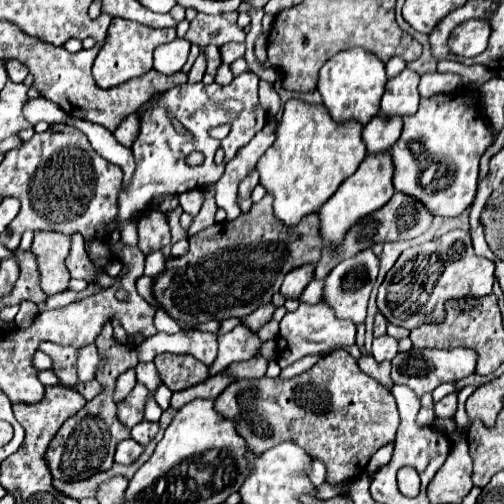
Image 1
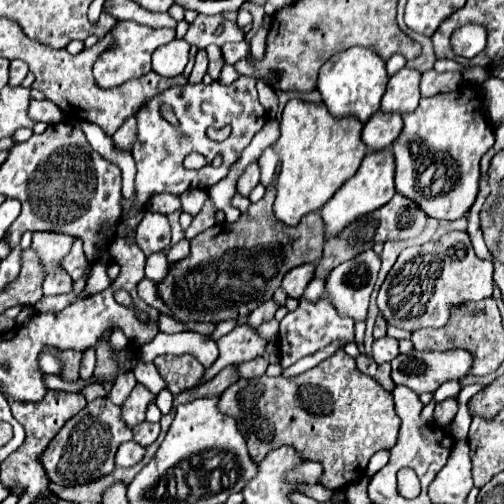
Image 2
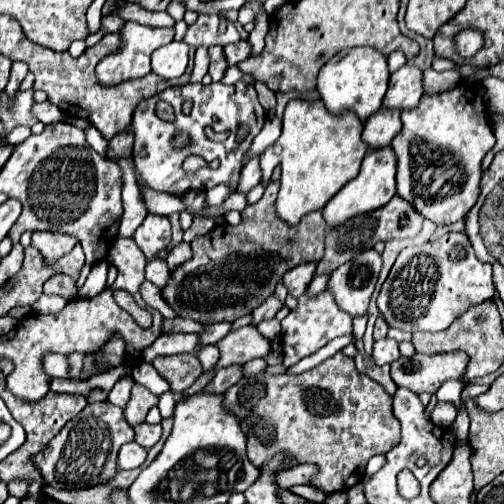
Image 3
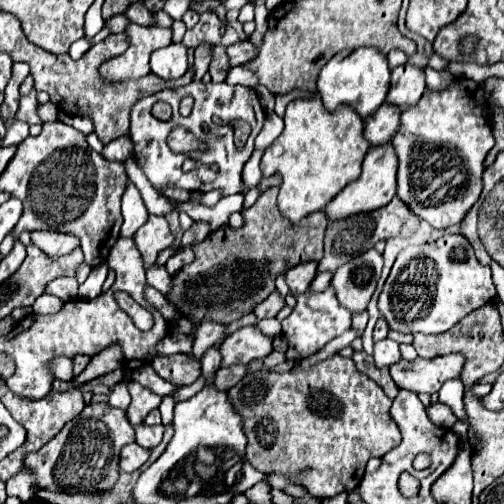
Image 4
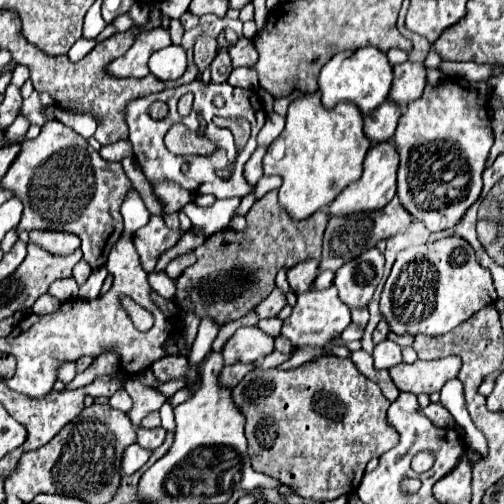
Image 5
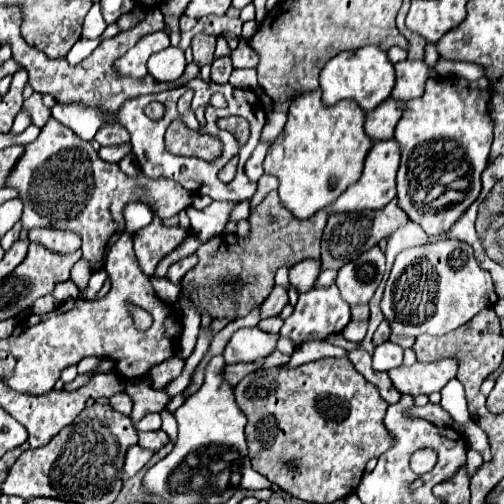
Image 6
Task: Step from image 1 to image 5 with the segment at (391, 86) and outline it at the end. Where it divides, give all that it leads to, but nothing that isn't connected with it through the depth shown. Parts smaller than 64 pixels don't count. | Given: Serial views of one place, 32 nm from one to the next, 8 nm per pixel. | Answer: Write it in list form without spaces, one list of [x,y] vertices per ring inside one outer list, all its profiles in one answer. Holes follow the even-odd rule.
[[[404,62],[394,66],[394,84],[388,100],[406,106],[408,102],[422,96],[426,86],[426,66],[418,62]]]

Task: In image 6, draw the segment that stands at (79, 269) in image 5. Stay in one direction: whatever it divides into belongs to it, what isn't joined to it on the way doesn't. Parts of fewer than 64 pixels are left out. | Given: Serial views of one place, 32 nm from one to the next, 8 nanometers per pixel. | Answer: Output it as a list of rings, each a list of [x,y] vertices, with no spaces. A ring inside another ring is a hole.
[[[82,258],[72,267],[70,280],[72,280],[72,282],[78,286],[78,290],[82,292],[82,290],[86,290],[86,286],[88,286],[90,274],[92,274],[92,270],[90,270],[90,264]]]

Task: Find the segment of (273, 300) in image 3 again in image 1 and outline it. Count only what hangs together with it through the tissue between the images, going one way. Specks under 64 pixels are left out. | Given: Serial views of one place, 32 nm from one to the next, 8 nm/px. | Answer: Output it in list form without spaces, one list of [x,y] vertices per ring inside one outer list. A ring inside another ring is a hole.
[[[268,302],[268,304],[260,306],[258,310],[254,310],[254,312],[244,320],[244,324],[246,324],[252,332],[258,332],[258,328],[260,328],[262,324],[266,324],[266,322],[270,322],[270,320],[272,320],[274,310],[276,310],[276,306],[274,306],[272,302]]]

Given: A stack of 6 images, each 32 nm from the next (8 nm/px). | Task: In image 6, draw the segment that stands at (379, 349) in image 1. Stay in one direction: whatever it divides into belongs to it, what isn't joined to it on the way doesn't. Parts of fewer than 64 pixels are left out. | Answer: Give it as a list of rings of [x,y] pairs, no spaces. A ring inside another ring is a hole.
[[[384,342],[374,350],[372,368],[376,368],[378,372],[388,372],[392,368],[398,368],[402,364],[402,354],[404,354],[402,346],[394,342]]]

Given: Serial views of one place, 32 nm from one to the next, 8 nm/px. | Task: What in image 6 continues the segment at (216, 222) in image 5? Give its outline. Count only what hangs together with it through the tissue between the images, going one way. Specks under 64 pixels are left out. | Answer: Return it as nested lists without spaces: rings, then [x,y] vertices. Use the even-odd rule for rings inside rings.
[[[212,202],[210,206],[202,210],[196,210],[192,206],[185,209],[190,222],[192,232],[200,238],[200,242],[208,242],[212,236],[222,234],[224,226],[228,224],[228,214],[232,210],[234,202]]]

